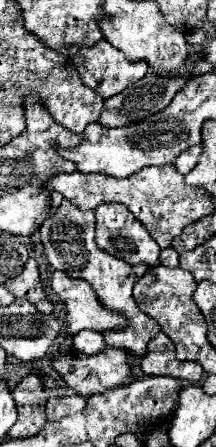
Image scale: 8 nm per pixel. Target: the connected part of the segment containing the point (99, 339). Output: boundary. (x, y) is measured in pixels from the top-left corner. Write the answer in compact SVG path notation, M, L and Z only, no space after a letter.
M84 329L84 331L80 331L80 335L76 335L76 339L72 339L72 341L74 341L74 347L76 347L80 353L84 353L84 355L98 353L98 351L102 351L102 349L106 347L102 333L100 333L100 331L94 331L94 329Z

